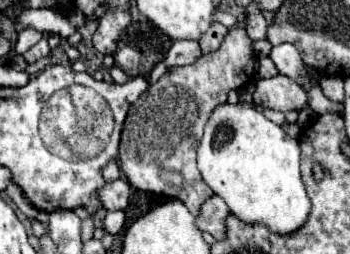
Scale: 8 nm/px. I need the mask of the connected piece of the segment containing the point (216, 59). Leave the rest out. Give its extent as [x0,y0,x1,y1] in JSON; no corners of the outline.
[119,28,255,214]

